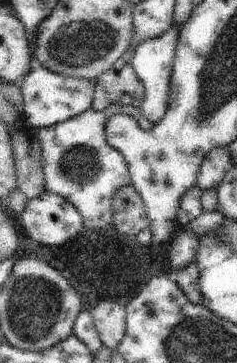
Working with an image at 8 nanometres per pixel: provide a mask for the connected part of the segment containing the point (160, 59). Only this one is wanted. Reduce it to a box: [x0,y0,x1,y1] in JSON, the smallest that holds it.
[130,25,180,124]

